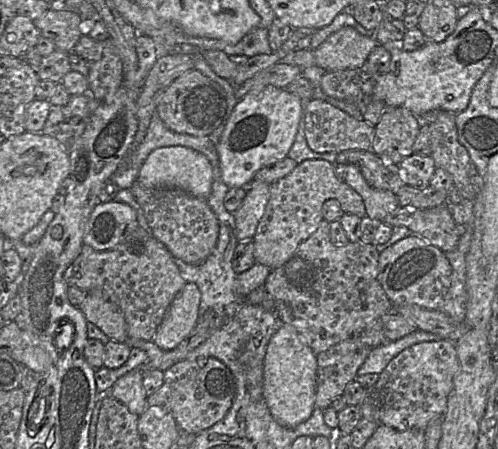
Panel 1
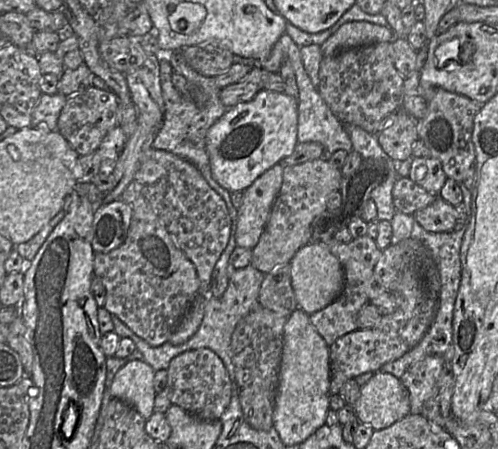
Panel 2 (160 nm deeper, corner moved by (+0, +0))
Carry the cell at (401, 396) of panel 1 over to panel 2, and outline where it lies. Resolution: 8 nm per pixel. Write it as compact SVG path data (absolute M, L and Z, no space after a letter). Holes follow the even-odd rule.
M430 355L412 364L400 377L408 391L410 414L421 414L424 404L433 396L436 386L449 366L440 355Z

